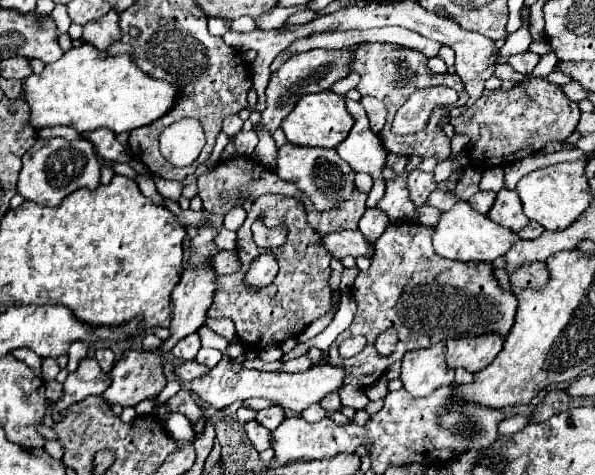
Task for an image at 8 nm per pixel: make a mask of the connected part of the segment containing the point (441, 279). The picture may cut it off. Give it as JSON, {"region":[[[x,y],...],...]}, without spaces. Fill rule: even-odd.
{"region":[[[400,221],[388,225],[388,229],[374,243],[370,269],[360,271],[352,285],[352,297],[358,305],[352,327],[340,333],[330,347],[330,363],[348,369],[346,383],[356,387],[376,383],[384,371],[394,361],[400,361],[410,349],[430,347],[452,337],[468,337],[490,331],[498,331],[506,337],[514,325],[518,301],[514,293],[500,291],[498,281],[490,275],[492,263],[462,263],[444,259],[432,249],[432,235],[434,227],[426,227],[416,221]],[[386,329],[396,329],[398,347],[388,357],[382,357],[374,343]],[[352,335],[366,337],[368,355],[342,359],[338,345]]]}

